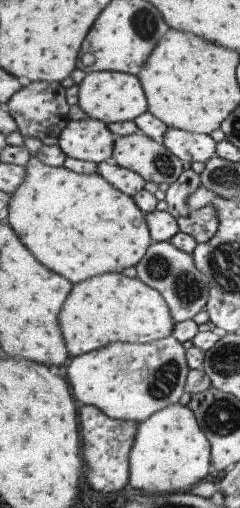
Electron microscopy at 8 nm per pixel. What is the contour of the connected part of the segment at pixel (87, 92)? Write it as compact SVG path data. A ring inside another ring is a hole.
M97 71L79 83L78 105L90 118L110 122L133 121L147 110L147 99L138 76L126 72Z

